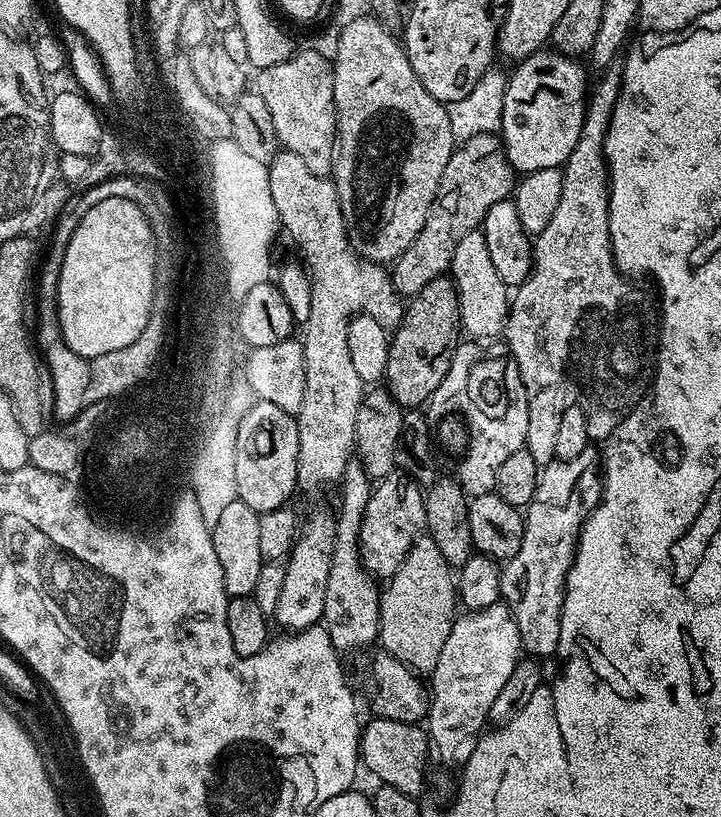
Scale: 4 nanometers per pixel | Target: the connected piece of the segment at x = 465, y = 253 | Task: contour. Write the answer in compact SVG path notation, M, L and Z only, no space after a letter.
M470 230L466 235L460 238L459 244L454 250L454 258L452 259L452 267L450 269L451 283L456 285L458 310L460 311L460 319L458 324L465 333L469 332L472 336L477 336L480 340L488 340L491 336L496 336L505 331L508 323L508 310L510 307L510 289L507 284L502 282L502 278L498 278L498 274L494 270L494 262L490 262L490 250L484 241L483 231Z

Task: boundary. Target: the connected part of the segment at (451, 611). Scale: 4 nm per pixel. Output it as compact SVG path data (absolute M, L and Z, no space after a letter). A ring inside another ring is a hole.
M421 534L416 537L416 541L412 543L412 549L404 556L404 561L400 563L400 569L396 571L394 575L387 581L388 589L385 587L380 593L380 635L378 637L378 644L384 647L383 651L387 655L391 656L395 660L399 660L404 668L411 670L416 674L430 674L436 668L438 662L438 654L442 654L442 646L446 646L446 638L450 638L452 633L452 626L454 623L454 617L456 608L458 609L458 598L454 589L454 576L453 573L448 573L450 566L444 558L441 556L438 546L432 540L432 537L428 534Z

